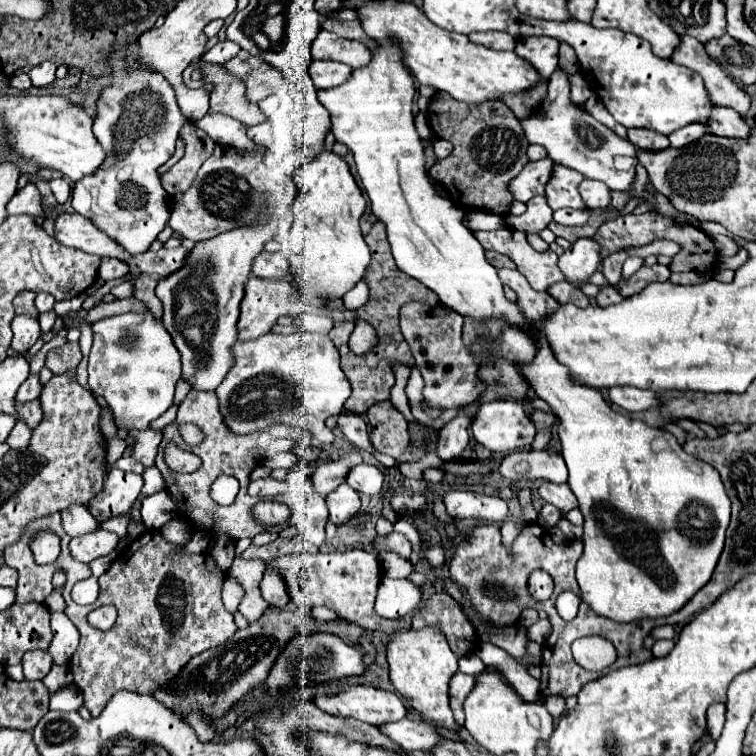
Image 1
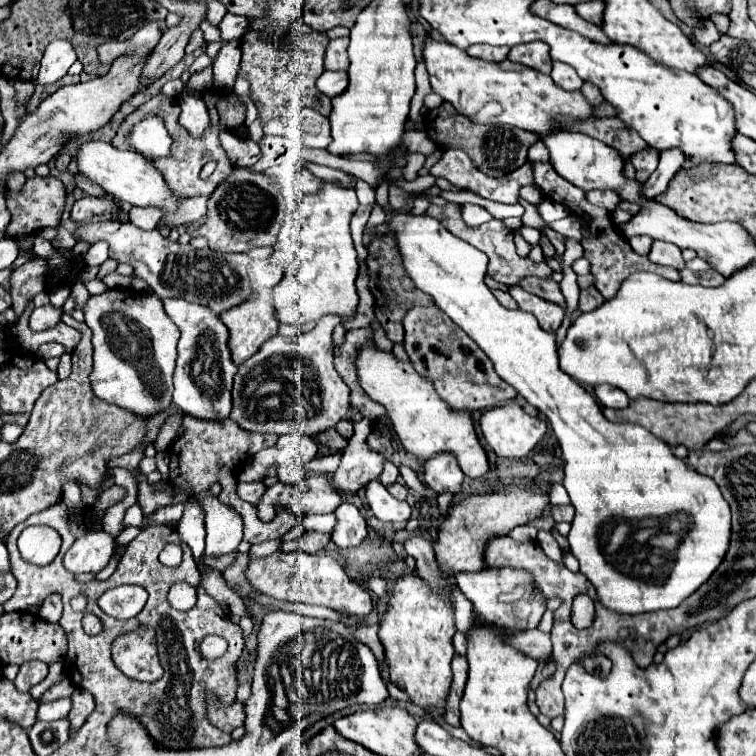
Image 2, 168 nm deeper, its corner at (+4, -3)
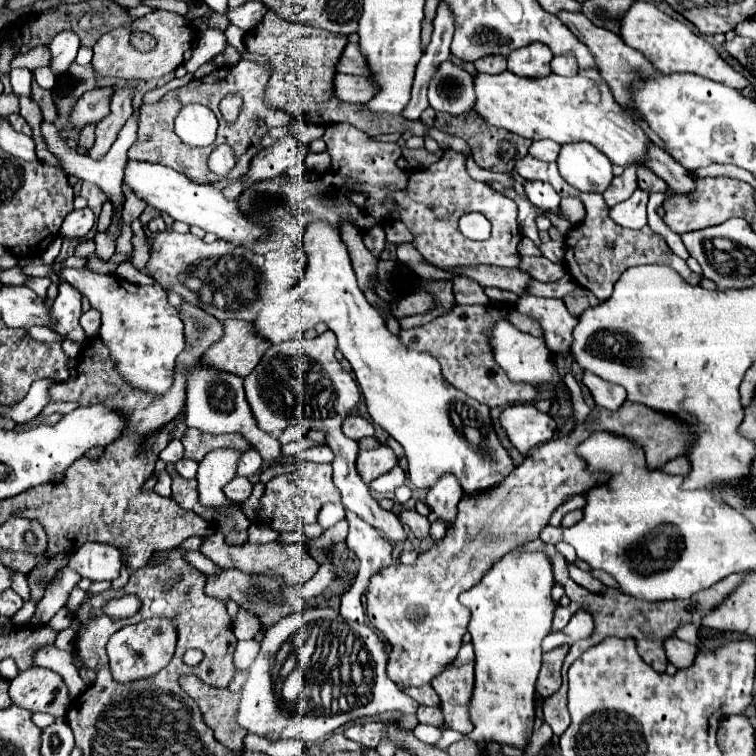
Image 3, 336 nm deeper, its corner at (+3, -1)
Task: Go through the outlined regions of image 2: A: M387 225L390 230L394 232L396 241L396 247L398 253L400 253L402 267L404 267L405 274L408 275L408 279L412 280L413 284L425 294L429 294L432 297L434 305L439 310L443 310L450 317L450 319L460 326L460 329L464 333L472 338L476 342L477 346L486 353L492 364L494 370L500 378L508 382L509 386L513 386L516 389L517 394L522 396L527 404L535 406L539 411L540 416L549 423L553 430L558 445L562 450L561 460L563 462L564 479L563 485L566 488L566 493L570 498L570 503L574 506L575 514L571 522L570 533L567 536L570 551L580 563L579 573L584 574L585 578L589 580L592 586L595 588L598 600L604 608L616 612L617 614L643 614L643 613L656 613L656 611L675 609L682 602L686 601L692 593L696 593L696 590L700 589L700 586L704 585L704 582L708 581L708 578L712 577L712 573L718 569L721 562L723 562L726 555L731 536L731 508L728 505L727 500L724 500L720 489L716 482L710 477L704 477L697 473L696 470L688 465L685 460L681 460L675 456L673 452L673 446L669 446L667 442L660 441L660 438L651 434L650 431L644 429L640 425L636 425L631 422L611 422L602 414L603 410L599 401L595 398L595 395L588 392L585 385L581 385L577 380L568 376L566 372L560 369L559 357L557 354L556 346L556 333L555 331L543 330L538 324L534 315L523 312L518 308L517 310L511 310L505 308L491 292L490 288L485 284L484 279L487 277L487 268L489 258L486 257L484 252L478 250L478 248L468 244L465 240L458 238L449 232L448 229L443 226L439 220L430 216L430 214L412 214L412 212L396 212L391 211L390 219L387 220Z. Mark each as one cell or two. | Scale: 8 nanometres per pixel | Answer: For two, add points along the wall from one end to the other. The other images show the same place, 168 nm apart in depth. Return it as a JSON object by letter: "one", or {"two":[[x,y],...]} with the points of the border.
{"A":"one"}

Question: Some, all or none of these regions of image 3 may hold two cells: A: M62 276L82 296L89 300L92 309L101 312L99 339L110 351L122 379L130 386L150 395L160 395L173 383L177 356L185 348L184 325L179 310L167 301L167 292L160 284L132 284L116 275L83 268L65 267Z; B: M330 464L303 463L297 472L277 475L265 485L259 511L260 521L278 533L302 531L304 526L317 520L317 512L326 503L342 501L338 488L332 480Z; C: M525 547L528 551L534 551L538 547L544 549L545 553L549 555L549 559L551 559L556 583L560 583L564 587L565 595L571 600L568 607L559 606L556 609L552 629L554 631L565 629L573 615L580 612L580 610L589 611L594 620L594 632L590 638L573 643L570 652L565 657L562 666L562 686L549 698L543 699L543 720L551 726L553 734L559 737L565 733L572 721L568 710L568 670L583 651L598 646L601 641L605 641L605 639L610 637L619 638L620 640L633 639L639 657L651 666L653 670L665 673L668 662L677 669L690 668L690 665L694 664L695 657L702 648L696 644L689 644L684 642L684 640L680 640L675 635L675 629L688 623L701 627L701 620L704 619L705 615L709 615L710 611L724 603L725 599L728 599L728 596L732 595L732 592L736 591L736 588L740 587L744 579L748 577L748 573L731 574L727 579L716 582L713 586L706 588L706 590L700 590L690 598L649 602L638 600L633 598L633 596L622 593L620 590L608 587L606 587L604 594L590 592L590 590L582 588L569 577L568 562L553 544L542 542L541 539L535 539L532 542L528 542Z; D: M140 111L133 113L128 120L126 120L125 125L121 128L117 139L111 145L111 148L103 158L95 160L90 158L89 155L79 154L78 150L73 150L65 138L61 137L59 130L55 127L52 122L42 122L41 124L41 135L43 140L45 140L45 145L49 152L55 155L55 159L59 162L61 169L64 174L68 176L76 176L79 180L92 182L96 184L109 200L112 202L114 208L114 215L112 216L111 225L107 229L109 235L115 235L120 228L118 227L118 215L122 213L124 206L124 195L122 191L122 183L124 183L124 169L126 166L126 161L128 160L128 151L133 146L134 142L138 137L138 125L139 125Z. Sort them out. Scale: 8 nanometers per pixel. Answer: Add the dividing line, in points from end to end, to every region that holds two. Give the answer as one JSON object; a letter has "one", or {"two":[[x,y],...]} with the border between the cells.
{"A":"one","B":"one","C":{"two":[[674,635],[670,635],[661,645],[663,656],[668,661]]},"D":"one"}

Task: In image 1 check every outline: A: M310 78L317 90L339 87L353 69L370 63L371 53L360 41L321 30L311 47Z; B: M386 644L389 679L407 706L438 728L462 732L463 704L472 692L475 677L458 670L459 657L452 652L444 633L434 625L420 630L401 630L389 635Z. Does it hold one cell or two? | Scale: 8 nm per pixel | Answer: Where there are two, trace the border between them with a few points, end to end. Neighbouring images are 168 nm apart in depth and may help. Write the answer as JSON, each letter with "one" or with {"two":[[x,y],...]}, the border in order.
{"A":{"two":[[313,60],[343,62],[352,69]]},"B":{"two":[[457,669],[448,682],[448,704],[453,712],[455,722],[461,727]]}}

